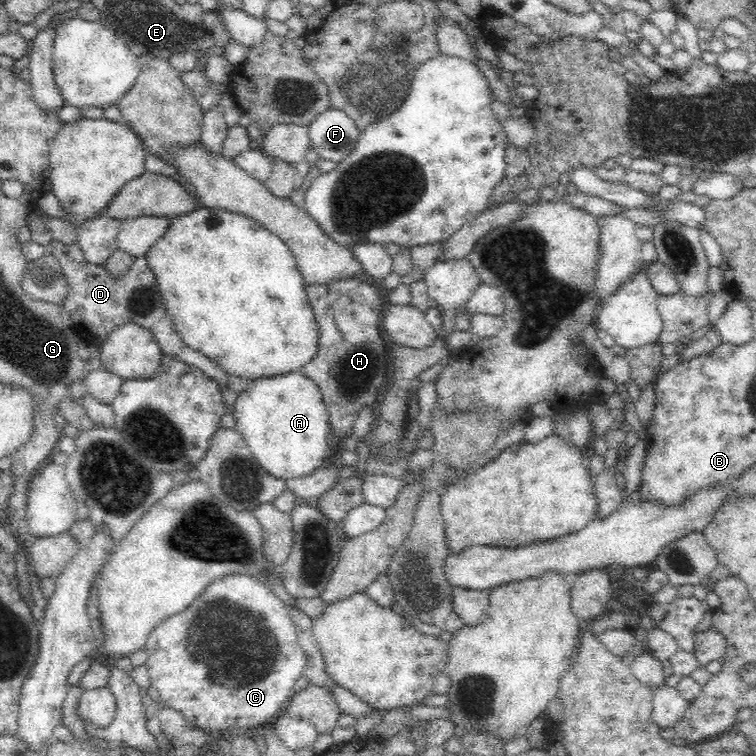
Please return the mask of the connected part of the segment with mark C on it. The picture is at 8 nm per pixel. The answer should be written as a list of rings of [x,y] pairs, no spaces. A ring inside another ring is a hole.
[[[230,574],[214,580],[210,586],[206,586],[202,596],[199,596],[198,600],[194,601],[186,610],[161,622],[150,633],[144,649],[148,654],[145,668],[149,675],[150,690],[160,701],[160,704],[176,710],[185,719],[185,722],[193,728],[216,734],[228,729],[249,729],[268,725],[268,723],[278,718],[285,712],[285,707],[293,696],[294,684],[303,676],[303,671],[307,664],[304,651],[296,638],[296,629],[294,629],[294,623],[290,618],[288,605],[278,599],[270,588],[264,585],[263,581],[249,574]]]

